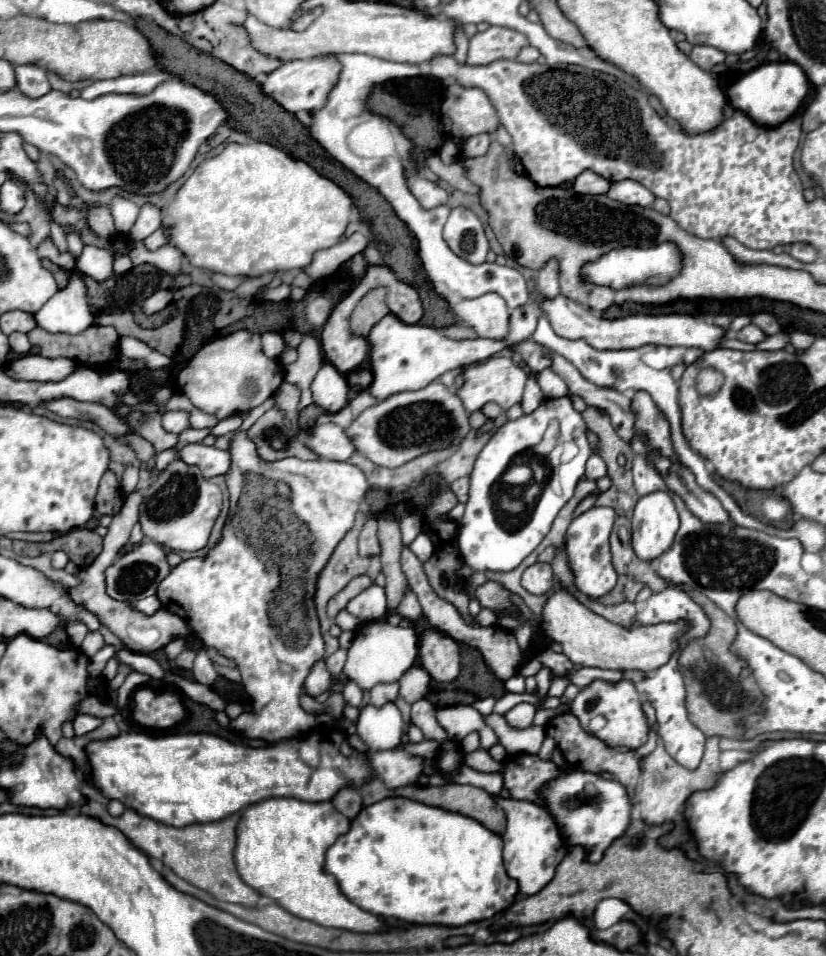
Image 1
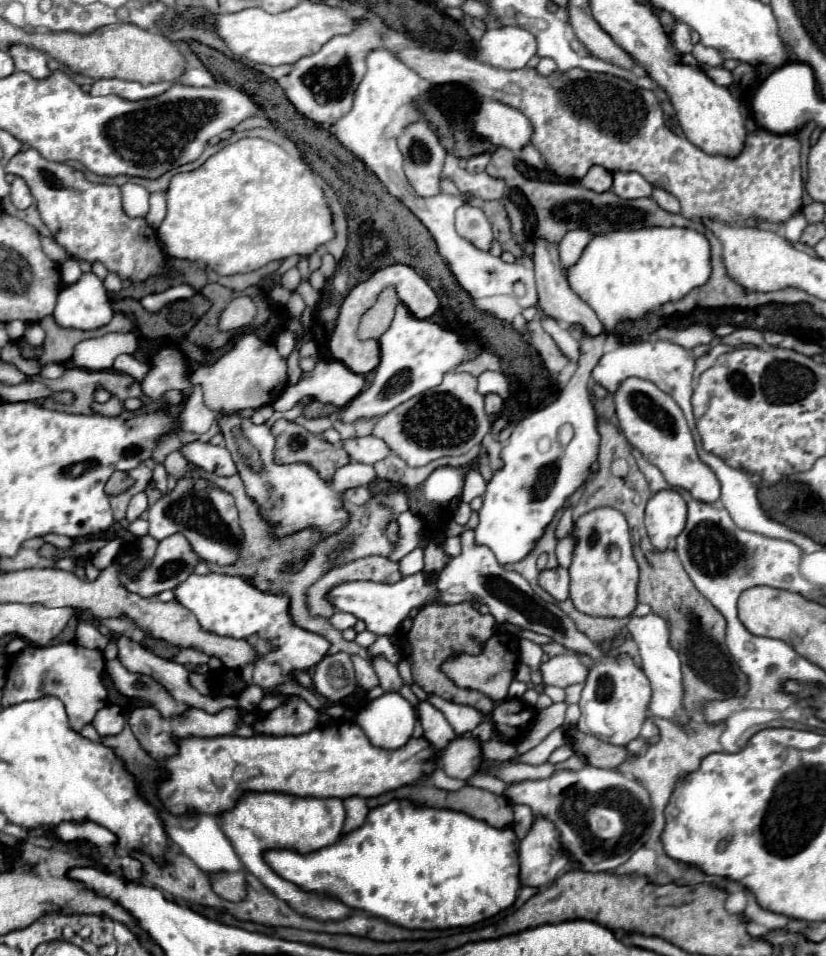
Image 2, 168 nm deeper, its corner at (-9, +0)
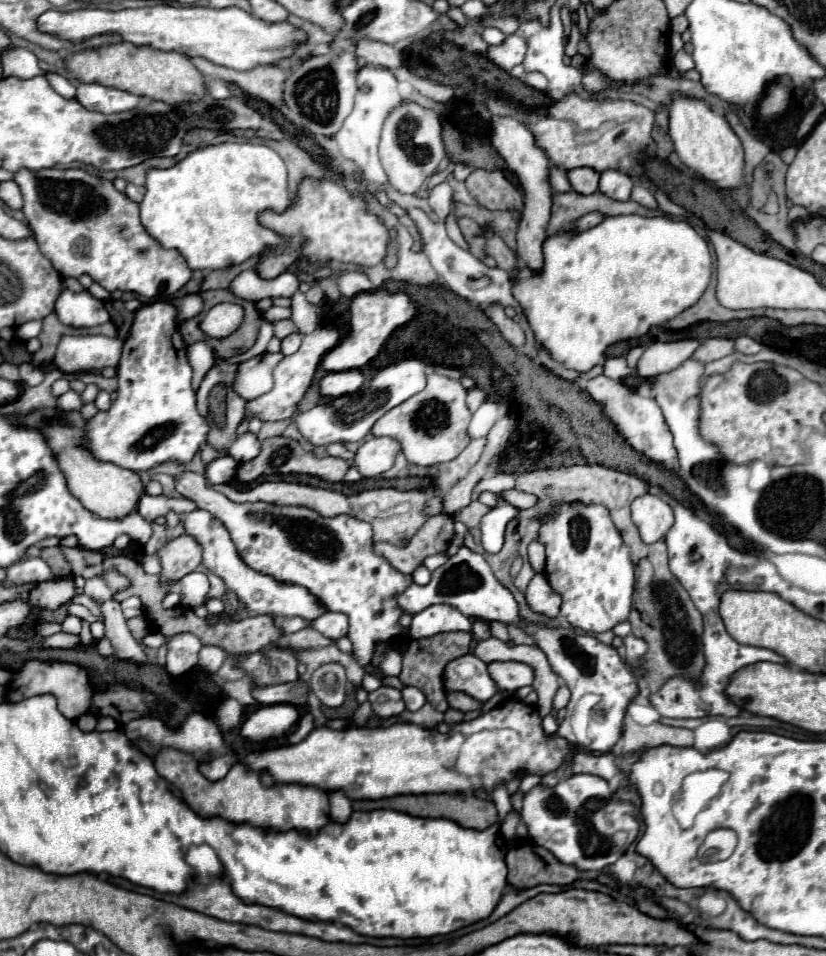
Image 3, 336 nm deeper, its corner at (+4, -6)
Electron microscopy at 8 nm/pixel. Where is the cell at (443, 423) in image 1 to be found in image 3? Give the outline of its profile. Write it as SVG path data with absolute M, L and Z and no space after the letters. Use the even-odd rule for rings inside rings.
M430 373L426 377L426 387L412 395L410 399L406 399L404 403L400 403L398 407L392 407L386 415L382 415L382 419L378 419L378 423L372 429L374 437L394 437L402 443L402 453L406 455L406 459L410 459L410 463L428 467L428 465L436 465L436 463L444 463L454 459L468 443L468 423L470 423L470 409L466 407L466 389L462 387L462 383L458 379L448 379L444 375L438 373Z

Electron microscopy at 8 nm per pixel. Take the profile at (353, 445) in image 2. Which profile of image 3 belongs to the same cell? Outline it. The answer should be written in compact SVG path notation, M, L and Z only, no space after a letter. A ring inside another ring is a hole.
M372 437L364 445L360 445L360 449L356 451L354 467L364 477L378 477L394 465L398 453L400 453L400 441L398 439Z

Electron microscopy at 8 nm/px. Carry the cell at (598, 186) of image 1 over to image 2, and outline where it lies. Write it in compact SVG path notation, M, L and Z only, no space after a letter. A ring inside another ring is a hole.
M595 165L595 167L591 167L589 173L581 179L581 185L583 185L585 189L595 191L595 193L603 193L603 191L609 191L609 189L611 189L611 185L613 185L613 175L611 175L607 169Z

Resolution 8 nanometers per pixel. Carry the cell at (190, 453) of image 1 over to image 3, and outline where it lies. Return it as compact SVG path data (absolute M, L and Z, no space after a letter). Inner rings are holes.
M218 457L216 461L212 461L208 467L206 467L206 475L210 479L210 483L228 483L234 479L236 475L236 469L238 469L238 463L232 459L232 457Z

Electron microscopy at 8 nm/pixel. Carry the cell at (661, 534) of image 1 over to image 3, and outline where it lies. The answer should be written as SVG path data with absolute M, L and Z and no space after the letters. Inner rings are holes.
M650 493L636 497L630 509L632 509L632 521L638 527L644 543L654 543L662 539L674 523L672 507L664 503L660 497Z

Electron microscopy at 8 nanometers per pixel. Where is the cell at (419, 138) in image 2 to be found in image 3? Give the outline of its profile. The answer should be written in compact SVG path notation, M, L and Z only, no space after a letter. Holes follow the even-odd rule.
M400 103L394 107L382 127L380 161L392 187L400 193L414 195L424 181L436 173L438 163L446 157L442 141L442 115L436 109L426 109L418 103Z

